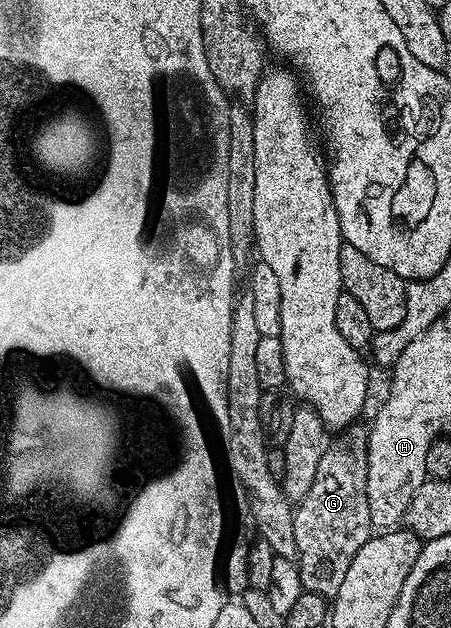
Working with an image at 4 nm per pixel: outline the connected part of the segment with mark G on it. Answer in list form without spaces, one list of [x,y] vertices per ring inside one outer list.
[[[354,421],[338,430],[327,445],[327,453],[315,469],[311,489],[296,504],[295,525],[296,564],[302,588],[311,593],[332,597],[339,593],[347,568],[355,561],[355,553],[374,534],[371,508],[367,506],[367,457],[369,427]]]

